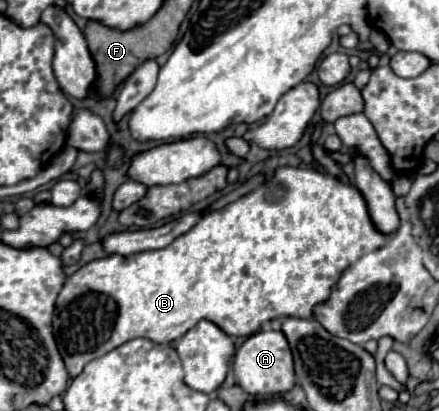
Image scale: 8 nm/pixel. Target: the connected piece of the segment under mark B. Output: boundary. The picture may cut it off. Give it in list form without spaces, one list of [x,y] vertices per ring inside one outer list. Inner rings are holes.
[[[280,167],[274,175],[272,181],[260,185],[258,189],[250,191],[248,195],[240,197],[234,203],[228,203],[226,207],[212,211],[208,215],[204,215],[200,219],[198,225],[194,225],[188,233],[180,235],[178,239],[174,239],[166,249],[158,249],[158,251],[142,251],[142,253],[134,253],[128,257],[122,255],[108,255],[104,259],[96,259],[86,263],[84,267],[80,267],[72,277],[66,279],[58,299],[56,299],[56,313],[54,313],[54,339],[58,343],[60,355],[66,363],[66,369],[70,373],[70,377],[78,375],[82,371],[82,367],[86,363],[90,363],[92,359],[98,359],[102,355],[106,355],[108,351],[120,347],[122,343],[136,339],[136,337],[148,337],[154,343],[170,343],[180,339],[188,329],[192,329],[200,319],[208,319],[212,323],[216,323],[224,333],[234,335],[234,337],[248,337],[252,333],[256,333],[260,329],[260,325],[264,321],[270,319],[278,319],[278,317],[302,317],[302,319],[314,319],[314,307],[324,303],[330,293],[332,287],[338,283],[340,275],[354,265],[362,255],[376,251],[378,247],[382,247],[388,241],[388,235],[380,233],[366,209],[366,201],[362,201],[362,193],[350,185],[344,183],[340,177],[328,175],[328,173],[320,173],[316,169],[300,169],[300,167]]]

